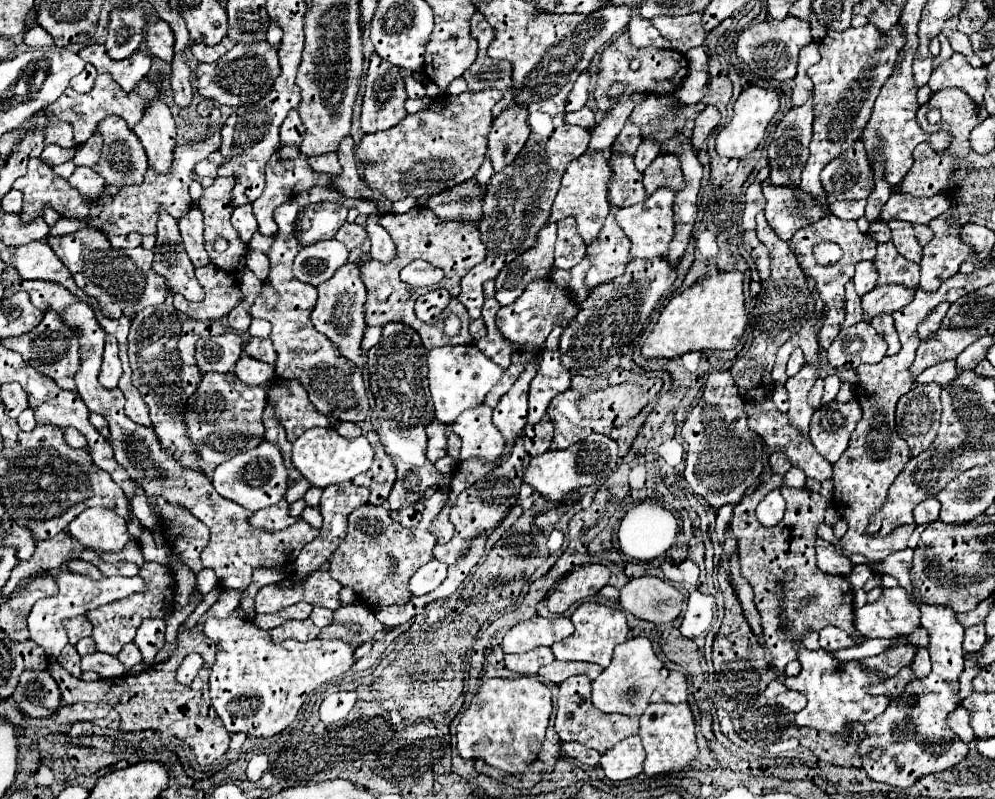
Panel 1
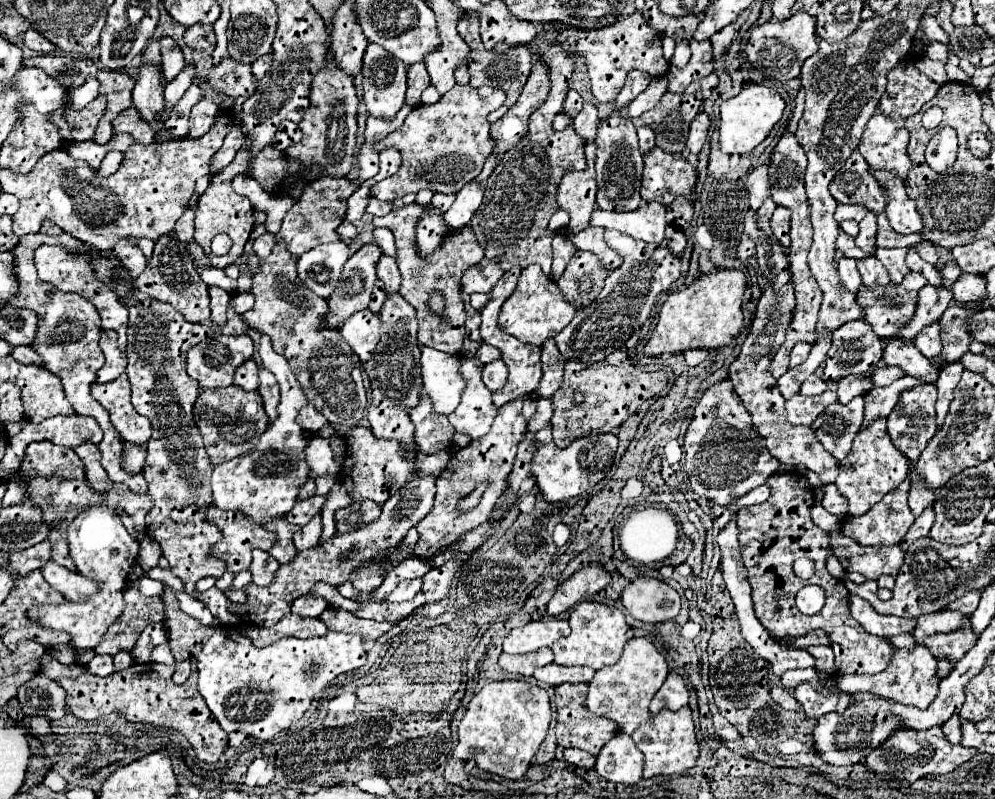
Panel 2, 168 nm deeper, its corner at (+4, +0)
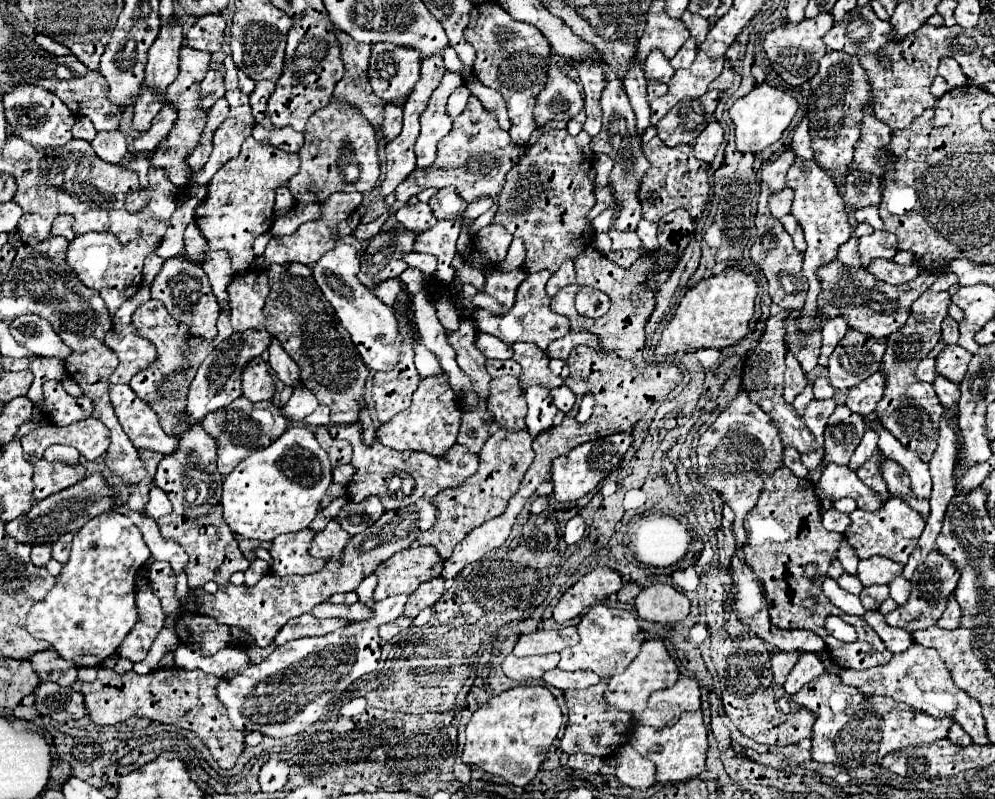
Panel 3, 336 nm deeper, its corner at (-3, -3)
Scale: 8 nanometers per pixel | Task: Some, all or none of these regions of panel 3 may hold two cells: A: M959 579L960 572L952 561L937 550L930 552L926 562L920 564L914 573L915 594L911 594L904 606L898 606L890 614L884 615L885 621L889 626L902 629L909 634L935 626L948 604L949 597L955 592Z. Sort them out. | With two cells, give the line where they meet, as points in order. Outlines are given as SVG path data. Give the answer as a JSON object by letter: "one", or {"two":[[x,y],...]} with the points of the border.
{"A":"one"}

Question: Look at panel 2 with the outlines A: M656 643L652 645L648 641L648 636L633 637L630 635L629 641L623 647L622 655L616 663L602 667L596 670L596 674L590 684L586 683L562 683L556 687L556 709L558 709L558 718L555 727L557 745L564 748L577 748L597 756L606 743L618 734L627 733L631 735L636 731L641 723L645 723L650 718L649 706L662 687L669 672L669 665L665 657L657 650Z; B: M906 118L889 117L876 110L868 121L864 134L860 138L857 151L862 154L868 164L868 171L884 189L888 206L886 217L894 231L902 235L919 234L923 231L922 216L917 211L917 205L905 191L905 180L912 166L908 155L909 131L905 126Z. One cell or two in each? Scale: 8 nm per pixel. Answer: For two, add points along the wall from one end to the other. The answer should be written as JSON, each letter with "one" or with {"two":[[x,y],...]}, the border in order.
{"A":{"two":[[589,684],[585,697],[586,707],[600,716],[611,719],[617,725],[619,731]]},"B":{"two":[[873,174],[884,170],[904,182]]}}

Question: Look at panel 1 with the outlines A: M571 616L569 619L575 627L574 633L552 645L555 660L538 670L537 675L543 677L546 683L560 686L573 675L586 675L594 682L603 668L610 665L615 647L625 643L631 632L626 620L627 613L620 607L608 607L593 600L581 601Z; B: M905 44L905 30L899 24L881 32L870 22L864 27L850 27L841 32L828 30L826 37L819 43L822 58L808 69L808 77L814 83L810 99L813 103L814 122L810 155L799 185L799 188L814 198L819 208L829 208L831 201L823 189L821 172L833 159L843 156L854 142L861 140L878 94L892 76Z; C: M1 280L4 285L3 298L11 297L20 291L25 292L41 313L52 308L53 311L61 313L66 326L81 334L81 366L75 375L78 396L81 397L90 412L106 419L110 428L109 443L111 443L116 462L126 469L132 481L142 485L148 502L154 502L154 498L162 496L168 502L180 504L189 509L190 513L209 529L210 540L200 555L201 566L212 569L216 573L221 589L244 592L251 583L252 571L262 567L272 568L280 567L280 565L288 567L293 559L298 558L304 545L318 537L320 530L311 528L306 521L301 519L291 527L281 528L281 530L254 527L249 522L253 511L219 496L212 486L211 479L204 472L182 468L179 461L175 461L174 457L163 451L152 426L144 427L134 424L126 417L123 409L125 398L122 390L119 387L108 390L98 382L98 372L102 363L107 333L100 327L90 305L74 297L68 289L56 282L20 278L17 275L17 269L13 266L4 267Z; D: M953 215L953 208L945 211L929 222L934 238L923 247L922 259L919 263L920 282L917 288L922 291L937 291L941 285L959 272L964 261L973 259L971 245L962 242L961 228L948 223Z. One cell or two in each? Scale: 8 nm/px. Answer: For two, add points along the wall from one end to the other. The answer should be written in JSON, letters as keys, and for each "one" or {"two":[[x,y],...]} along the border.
{"A":{"two":[[555,660],[593,662],[603,667]]},"B":"one","C":"one","D":"one"}

